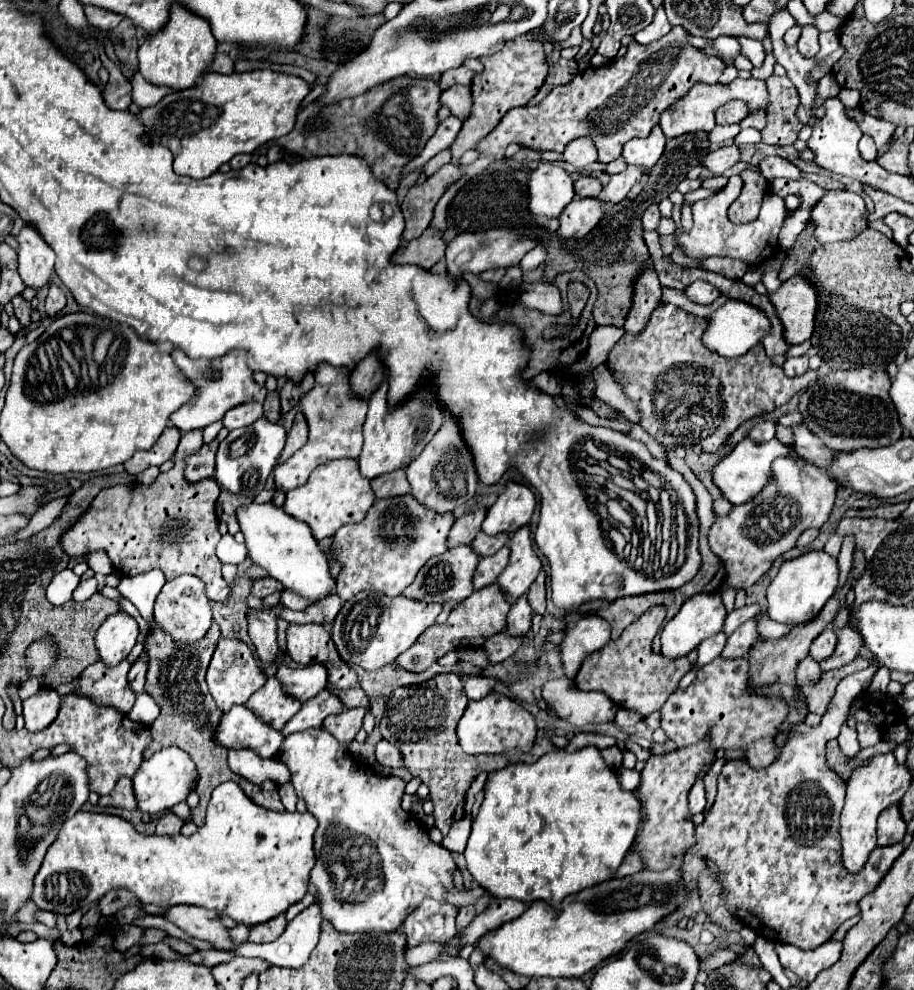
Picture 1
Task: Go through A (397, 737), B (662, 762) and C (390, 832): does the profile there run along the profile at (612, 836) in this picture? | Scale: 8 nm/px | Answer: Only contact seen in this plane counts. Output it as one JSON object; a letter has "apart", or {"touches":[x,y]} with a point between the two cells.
{"A":{"touches":[521,762]},"B":{"touches":[636,835]},"C":{"touches":[484,888]}}

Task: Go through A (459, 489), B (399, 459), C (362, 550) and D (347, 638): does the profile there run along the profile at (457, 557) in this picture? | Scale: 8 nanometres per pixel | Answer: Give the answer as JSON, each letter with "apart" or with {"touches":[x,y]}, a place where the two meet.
{"A":"apart","B":"apart","C":{"touches":[422,567]},"D":{"touches":[420,600]}}

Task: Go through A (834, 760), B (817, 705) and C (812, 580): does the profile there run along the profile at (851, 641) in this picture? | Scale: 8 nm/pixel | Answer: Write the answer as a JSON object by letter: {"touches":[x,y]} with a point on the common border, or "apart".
{"A":"apart","B":{"touches":[841,666]},"C":"apart"}

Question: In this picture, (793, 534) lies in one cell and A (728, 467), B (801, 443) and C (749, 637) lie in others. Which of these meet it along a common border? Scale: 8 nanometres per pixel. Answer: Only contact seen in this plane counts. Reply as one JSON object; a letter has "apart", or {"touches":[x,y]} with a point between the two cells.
{"A":{"touches":[767,480]},"B":{"touches":[812,463]},"C":"apart"}

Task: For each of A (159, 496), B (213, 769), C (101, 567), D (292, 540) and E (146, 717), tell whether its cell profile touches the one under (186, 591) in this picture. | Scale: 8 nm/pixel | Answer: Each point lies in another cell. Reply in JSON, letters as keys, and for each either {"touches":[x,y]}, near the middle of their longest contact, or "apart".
{"A":{"touches":[198,578]},"B":{"touches":[180,640]},"C":"apart","D":"apart","E":"apart"}

